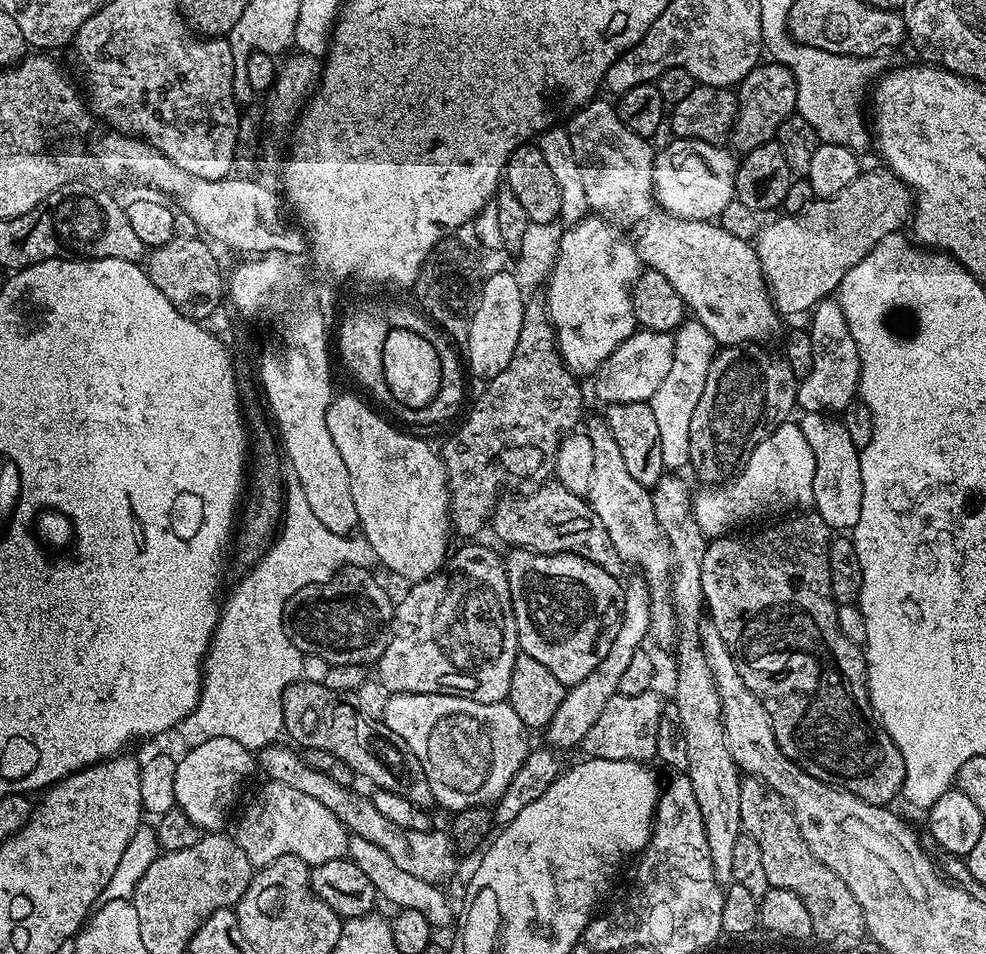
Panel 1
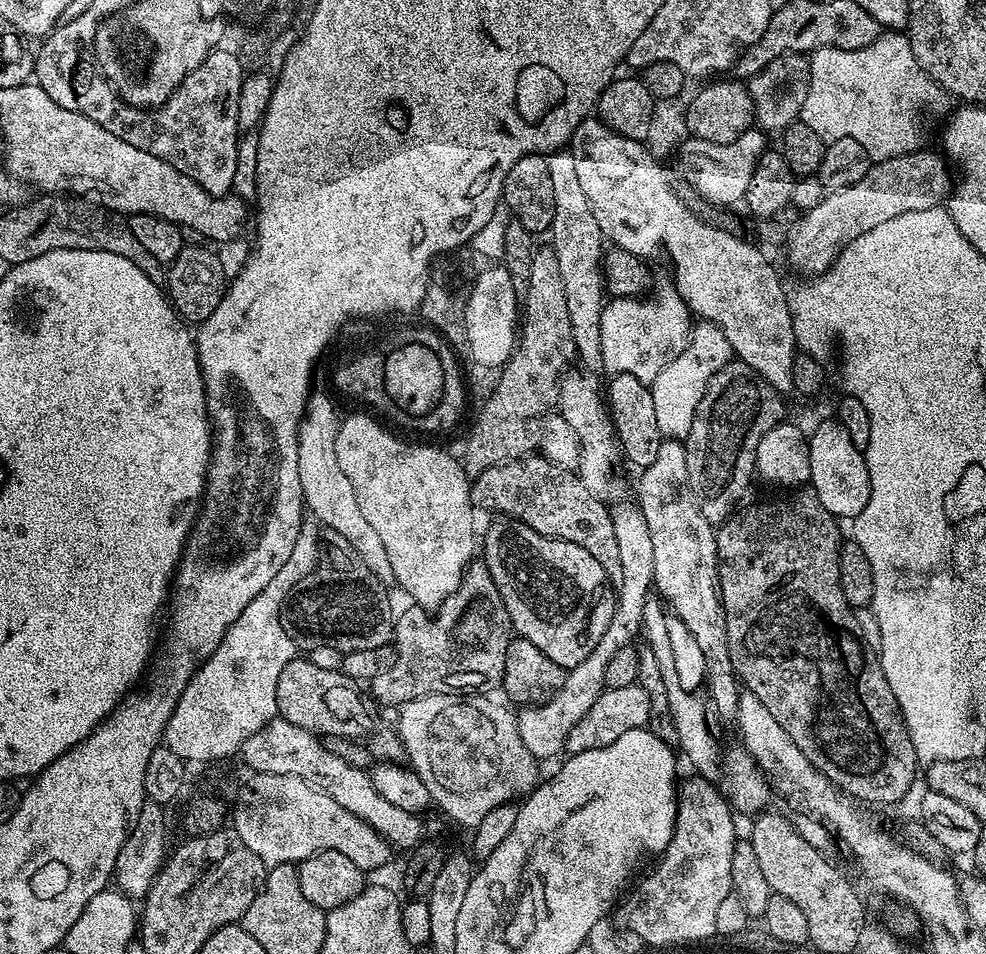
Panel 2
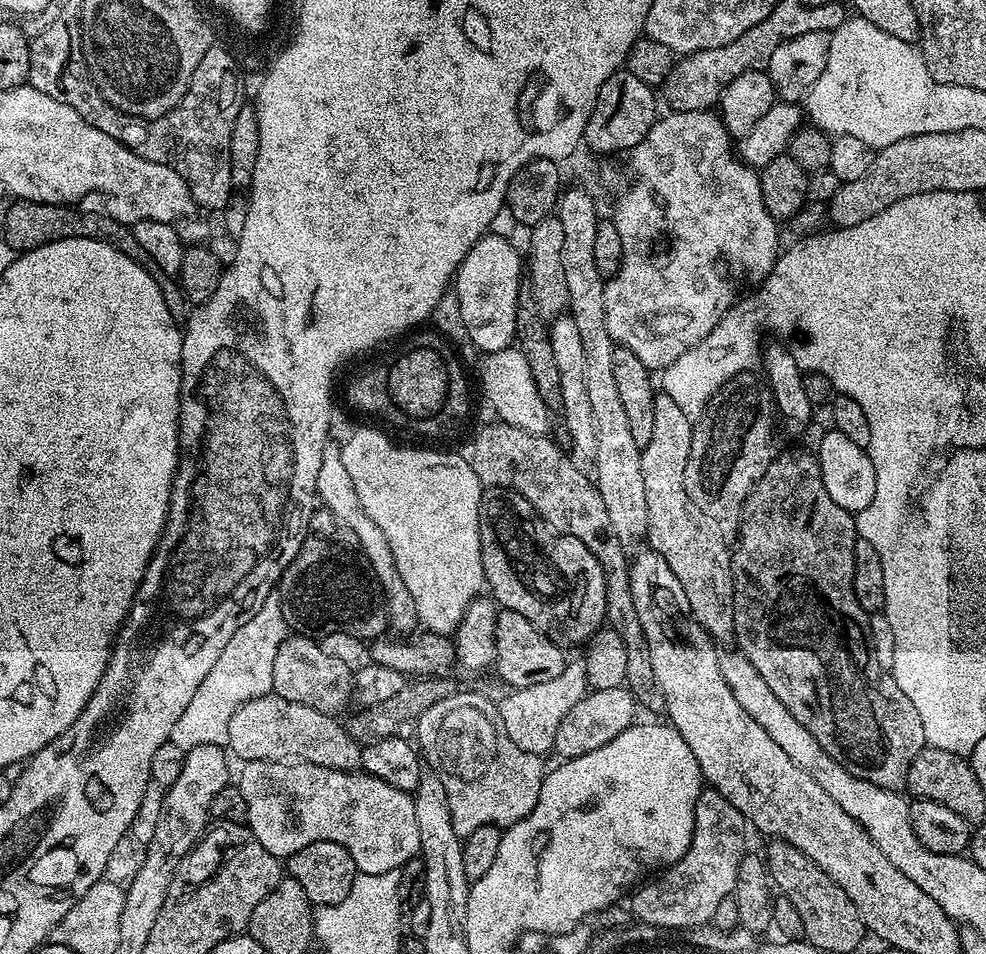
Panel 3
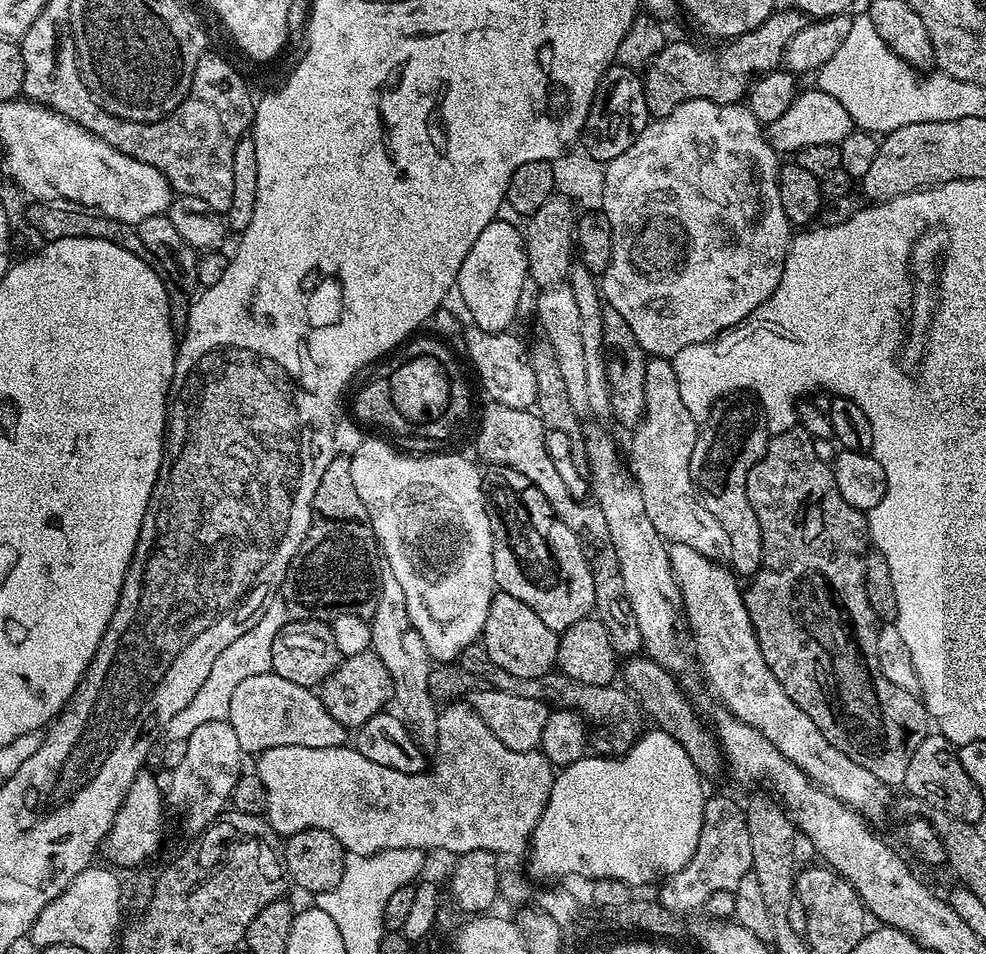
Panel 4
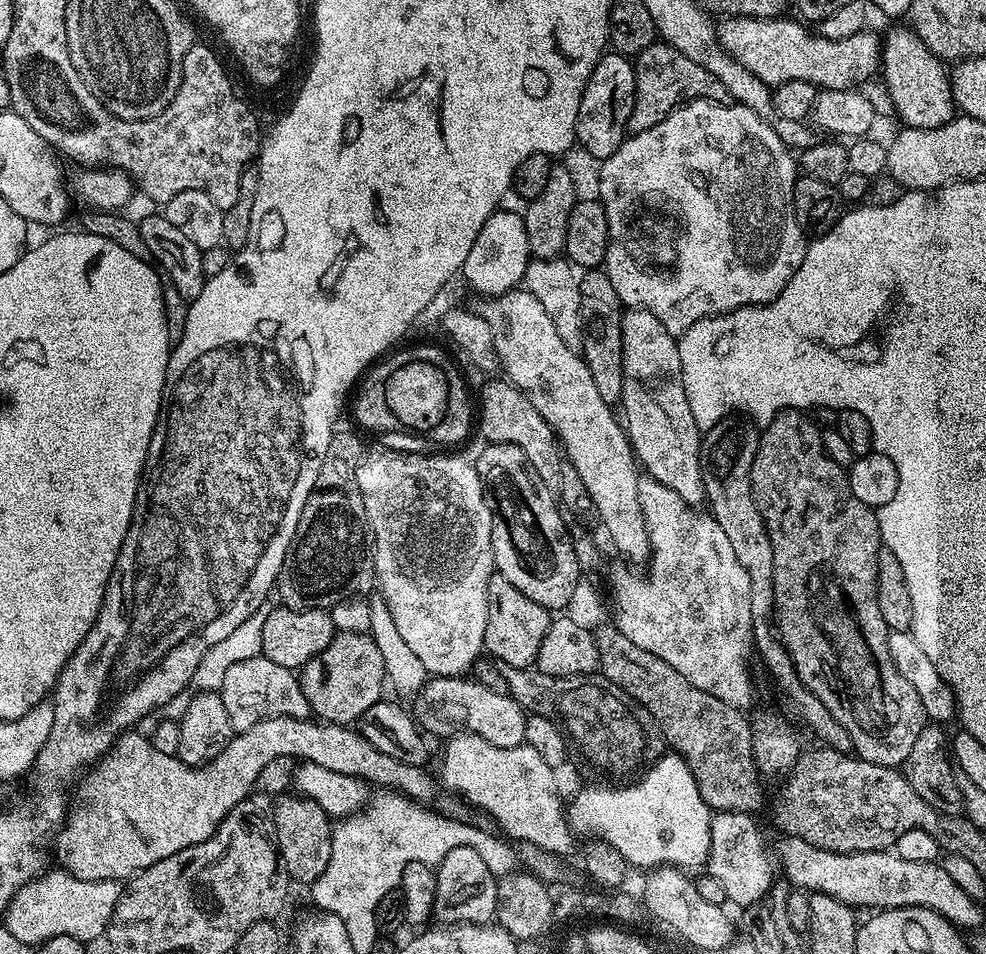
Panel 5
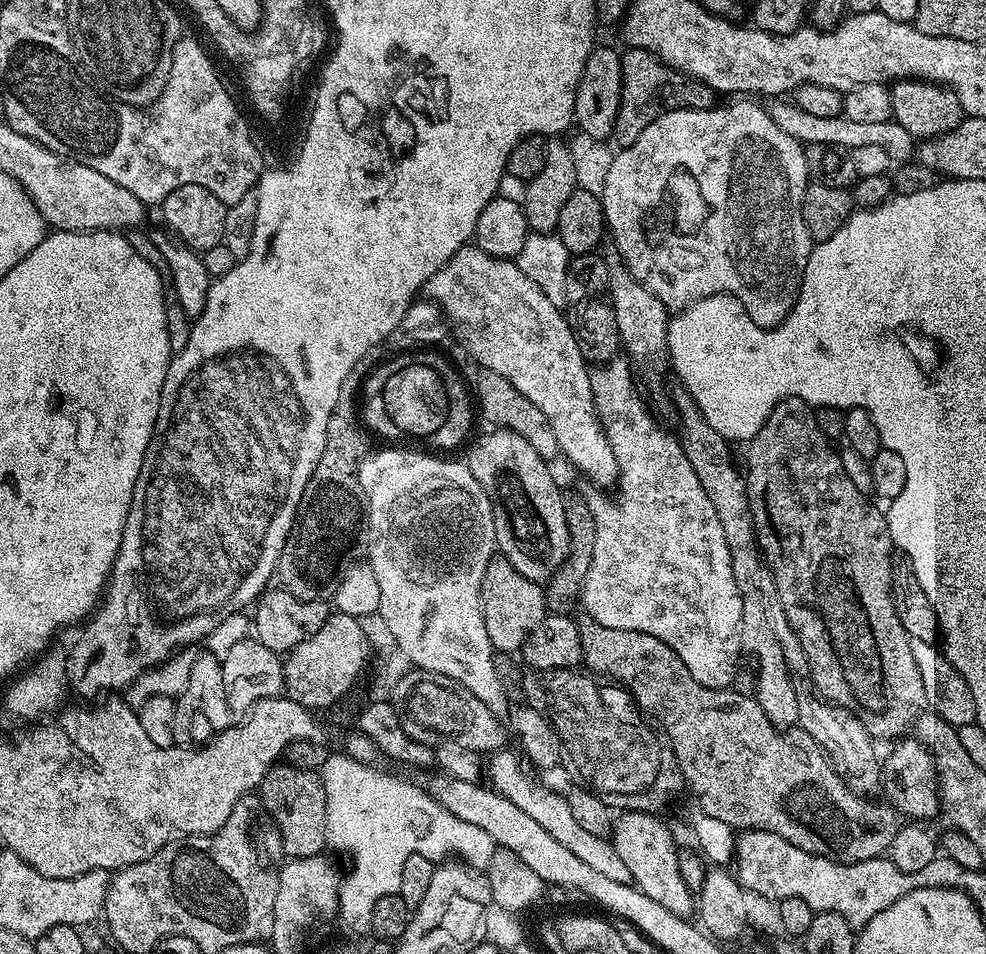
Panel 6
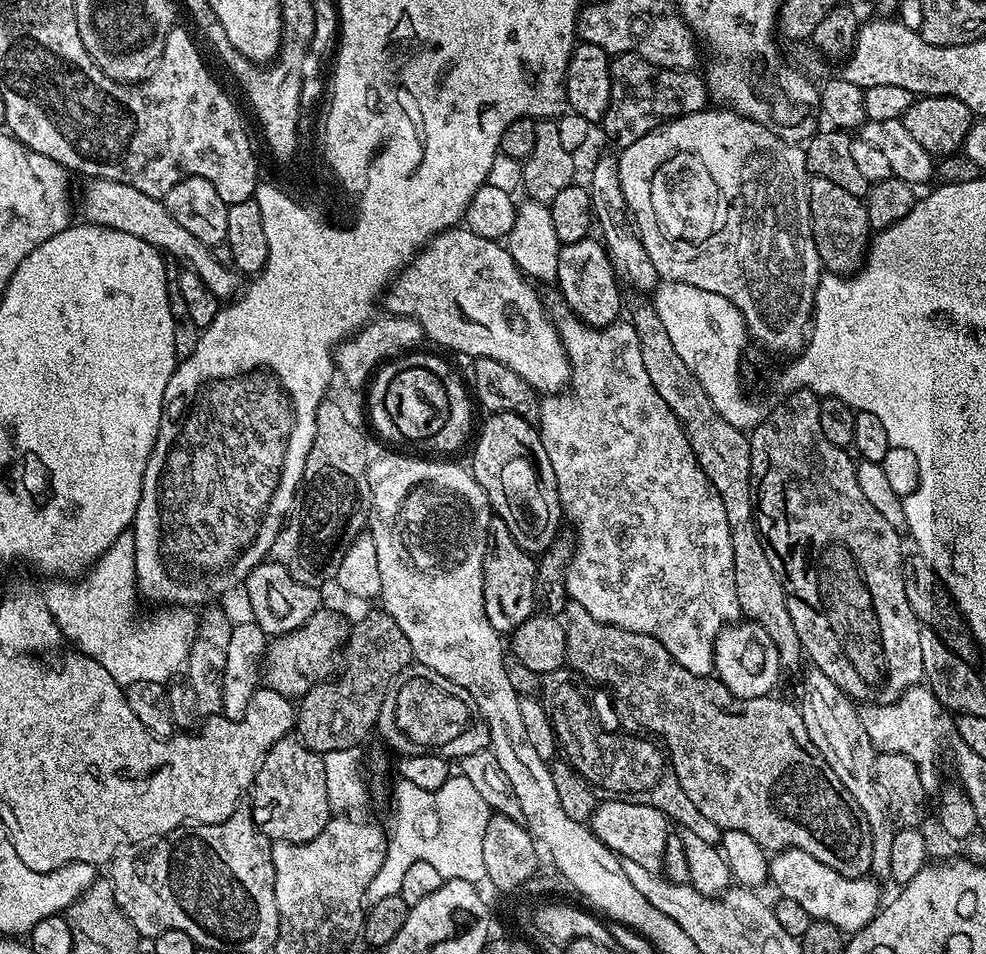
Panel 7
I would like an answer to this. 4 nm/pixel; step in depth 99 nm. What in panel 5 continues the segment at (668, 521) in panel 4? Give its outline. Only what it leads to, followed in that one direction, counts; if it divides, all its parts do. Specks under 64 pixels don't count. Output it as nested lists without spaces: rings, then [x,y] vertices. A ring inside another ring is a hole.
[[[628,308],[621,315],[622,326],[622,394],[619,407],[624,407],[622,412],[622,427],[628,433],[628,441],[632,443],[632,450],[636,453],[639,467],[651,479],[662,482],[678,498],[687,504],[700,506],[705,503],[704,483],[700,473],[700,442],[702,430],[694,422],[694,413],[690,411],[690,401],[686,398],[686,386],[682,386],[682,358],[678,358],[678,340],[671,336],[645,308]]]

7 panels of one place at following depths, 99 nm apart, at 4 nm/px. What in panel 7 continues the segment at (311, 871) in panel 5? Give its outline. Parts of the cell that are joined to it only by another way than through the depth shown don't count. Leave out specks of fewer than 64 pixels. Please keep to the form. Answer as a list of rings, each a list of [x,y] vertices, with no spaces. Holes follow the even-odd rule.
[[[297,738],[279,740],[266,754],[250,789],[252,817],[263,836],[273,842],[305,844],[333,819],[334,809],[328,801],[326,766],[323,755],[312,752]]]

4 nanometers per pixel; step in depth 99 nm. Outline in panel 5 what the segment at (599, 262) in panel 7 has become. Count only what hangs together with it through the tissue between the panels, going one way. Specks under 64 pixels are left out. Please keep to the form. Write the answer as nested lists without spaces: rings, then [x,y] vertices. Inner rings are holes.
[[[588,270],[579,277],[580,293],[582,294],[582,322],[584,323],[584,347],[582,355],[590,375],[594,377],[594,386],[598,386],[598,394],[607,404],[615,405],[622,394],[622,378],[624,367],[622,366],[622,326],[620,318],[622,305],[614,286],[610,286],[608,273],[603,270]]]

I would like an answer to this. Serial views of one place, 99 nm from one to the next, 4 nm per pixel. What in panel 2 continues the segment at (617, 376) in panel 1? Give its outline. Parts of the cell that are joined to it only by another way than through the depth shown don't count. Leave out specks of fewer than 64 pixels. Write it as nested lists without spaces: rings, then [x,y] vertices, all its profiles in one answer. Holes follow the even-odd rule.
[[[672,282],[657,283],[643,298],[617,296],[609,299],[602,310],[600,333],[602,334],[602,358],[600,363],[609,377],[630,374],[643,384],[652,381],[686,350],[692,336],[694,316],[687,302]]]

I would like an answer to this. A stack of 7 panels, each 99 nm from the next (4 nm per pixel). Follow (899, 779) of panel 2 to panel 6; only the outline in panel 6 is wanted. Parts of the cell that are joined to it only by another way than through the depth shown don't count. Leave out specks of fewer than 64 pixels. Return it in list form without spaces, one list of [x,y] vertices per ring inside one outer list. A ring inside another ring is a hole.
[[[787,396],[784,400],[779,400],[774,406],[774,410],[766,418],[762,430],[747,445],[748,448],[748,472],[746,468],[746,487],[748,489],[748,505],[752,507],[752,522],[756,525],[756,543],[762,553],[763,563],[767,571],[772,574],[772,581],[776,583],[776,596],[784,608],[786,618],[798,634],[798,642],[802,642],[802,650],[806,650],[806,658],[810,666],[810,676],[812,685],[825,700],[845,708],[854,713],[861,722],[864,729],[877,741],[895,741],[903,737],[904,732],[915,725],[926,710],[928,699],[926,690],[922,690],[922,674],[918,674],[918,662],[914,662],[912,653],[912,640],[906,634],[902,622],[896,613],[896,607],[892,601],[892,553],[894,545],[888,533],[888,522],[883,511],[872,508],[868,501],[869,497],[858,490],[850,482],[849,475],[842,468],[840,453],[833,446],[830,440],[822,434],[815,422],[815,411],[811,404],[804,400],[799,400],[796,396]]]

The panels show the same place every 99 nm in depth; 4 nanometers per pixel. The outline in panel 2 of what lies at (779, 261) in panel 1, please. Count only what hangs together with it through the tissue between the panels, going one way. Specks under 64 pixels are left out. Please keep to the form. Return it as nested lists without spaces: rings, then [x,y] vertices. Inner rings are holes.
[[[919,150],[886,158],[873,163],[854,186],[831,189],[814,210],[799,217],[799,223],[791,231],[786,253],[793,270],[808,276],[804,278],[815,278],[831,268],[840,251],[866,234],[866,230],[874,230],[874,226],[890,222],[898,214],[910,214],[910,210],[930,210],[943,205],[954,187],[954,172],[949,161],[936,152]]]

